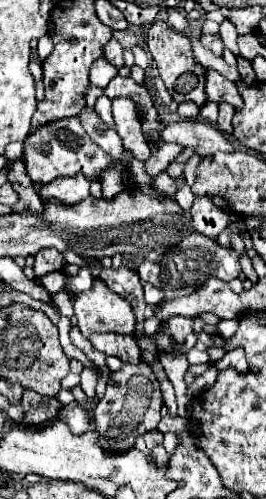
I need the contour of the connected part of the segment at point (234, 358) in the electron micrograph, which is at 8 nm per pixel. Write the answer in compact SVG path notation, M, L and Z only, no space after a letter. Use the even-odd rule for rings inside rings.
M233 348L229 350L221 360L217 360L214 365L217 370L225 368L235 368L237 372L247 372L247 360L245 360L245 350L243 348Z

